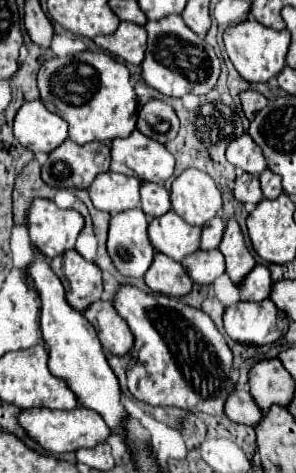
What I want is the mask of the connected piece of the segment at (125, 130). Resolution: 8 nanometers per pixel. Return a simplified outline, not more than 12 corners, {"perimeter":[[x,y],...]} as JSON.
{"perimeter":[[102,52],[46,60],[44,106],[78,144],[128,138],[138,100]]}

